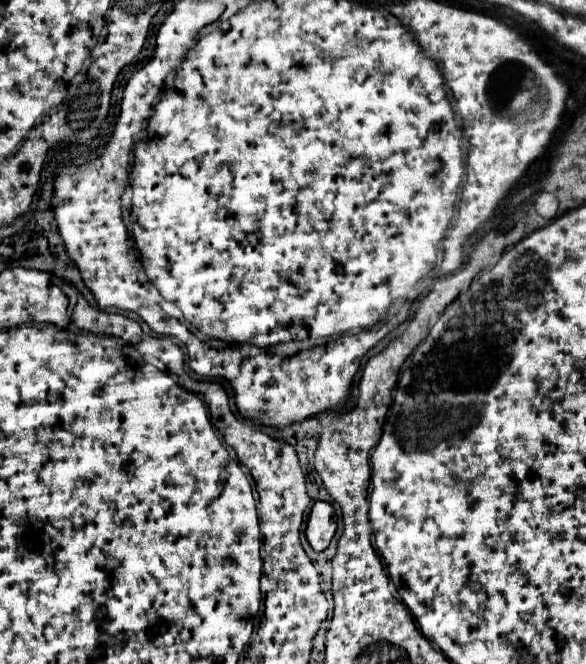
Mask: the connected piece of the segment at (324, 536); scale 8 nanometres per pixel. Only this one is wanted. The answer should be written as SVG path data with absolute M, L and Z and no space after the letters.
M315 502L307 520L307 540L315 552L323 552L333 534L335 534L335 518L333 518L333 506L329 502Z

